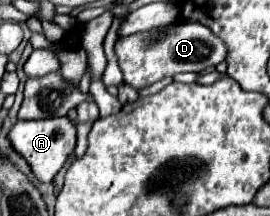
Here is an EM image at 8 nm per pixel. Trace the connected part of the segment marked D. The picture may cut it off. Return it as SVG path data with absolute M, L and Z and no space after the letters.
M180 21L162 29L150 29L118 37L114 53L120 61L124 83L140 91L164 77L174 77L186 71L204 71L210 65L218 65L226 57L226 47L206 25Z

